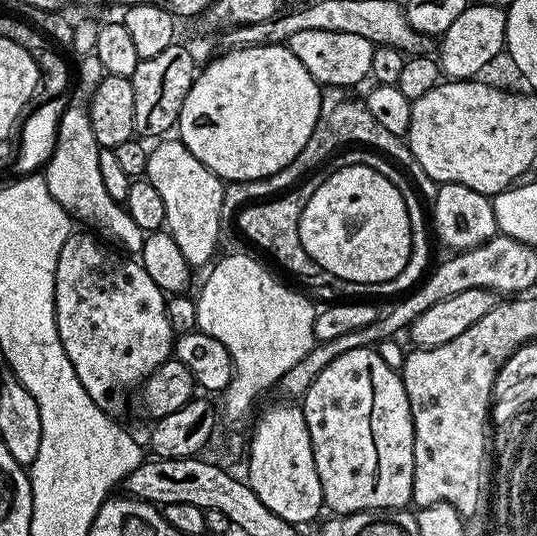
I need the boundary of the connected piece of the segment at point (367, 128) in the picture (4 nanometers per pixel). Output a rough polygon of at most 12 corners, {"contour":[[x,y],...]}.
{"contour":[[324,87],[306,149],[270,177],[224,189],[225,212],[295,187],[347,143],[369,143],[416,182],[440,184],[346,87]]}

